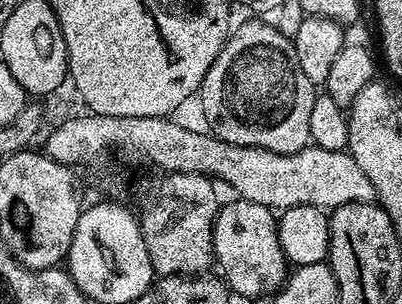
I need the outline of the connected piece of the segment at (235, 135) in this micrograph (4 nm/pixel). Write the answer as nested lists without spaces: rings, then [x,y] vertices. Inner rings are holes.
[[[244,22],[229,33],[220,55],[206,72],[200,85],[200,110],[208,121],[207,129],[226,144],[260,148],[279,154],[296,153],[310,145],[310,112],[314,108],[318,90],[306,73],[302,72],[293,39],[268,22]]]

